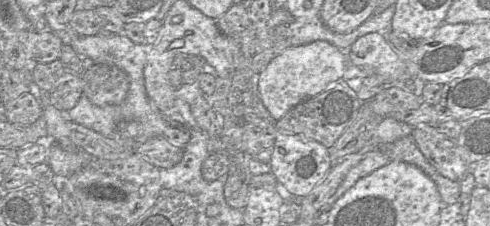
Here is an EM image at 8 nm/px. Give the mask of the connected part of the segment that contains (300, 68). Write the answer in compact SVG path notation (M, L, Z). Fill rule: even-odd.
M318 40L305 45L292 46L277 54L260 73L259 97L271 117L278 121L299 103L324 92L332 84L342 80L346 67L345 51L327 41Z

